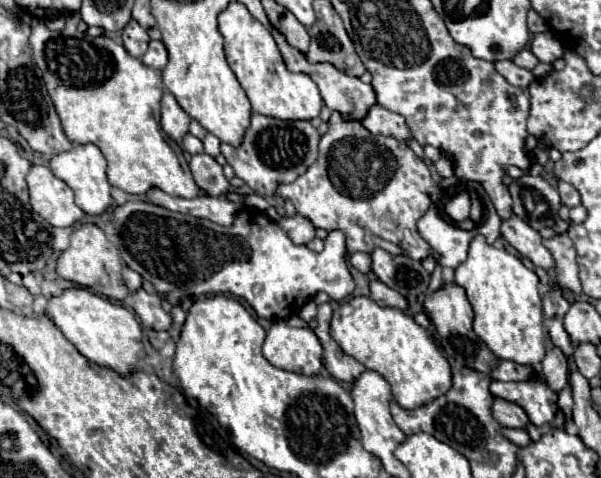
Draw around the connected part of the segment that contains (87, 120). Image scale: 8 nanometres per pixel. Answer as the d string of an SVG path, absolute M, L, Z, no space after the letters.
M73 16L59 32L49 30L37 18L33 18L31 30L33 60L43 70L43 80L65 136L73 144L91 142L103 152L111 186L135 196L145 196L151 188L159 188L169 196L199 196L201 190L185 158L173 150L159 124L163 82L153 68L141 64L107 36L91 38L79 32Z

